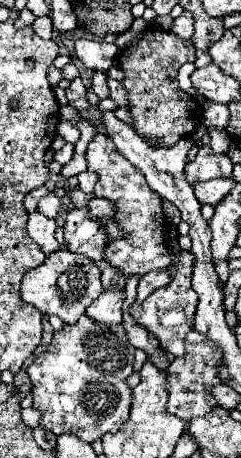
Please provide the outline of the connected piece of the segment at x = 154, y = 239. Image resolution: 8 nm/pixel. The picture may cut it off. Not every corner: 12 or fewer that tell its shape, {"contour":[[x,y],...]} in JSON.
{"contour":[[106,134],[86,150],[94,194],[126,238],[104,262],[126,278],[172,264],[162,198]]}

